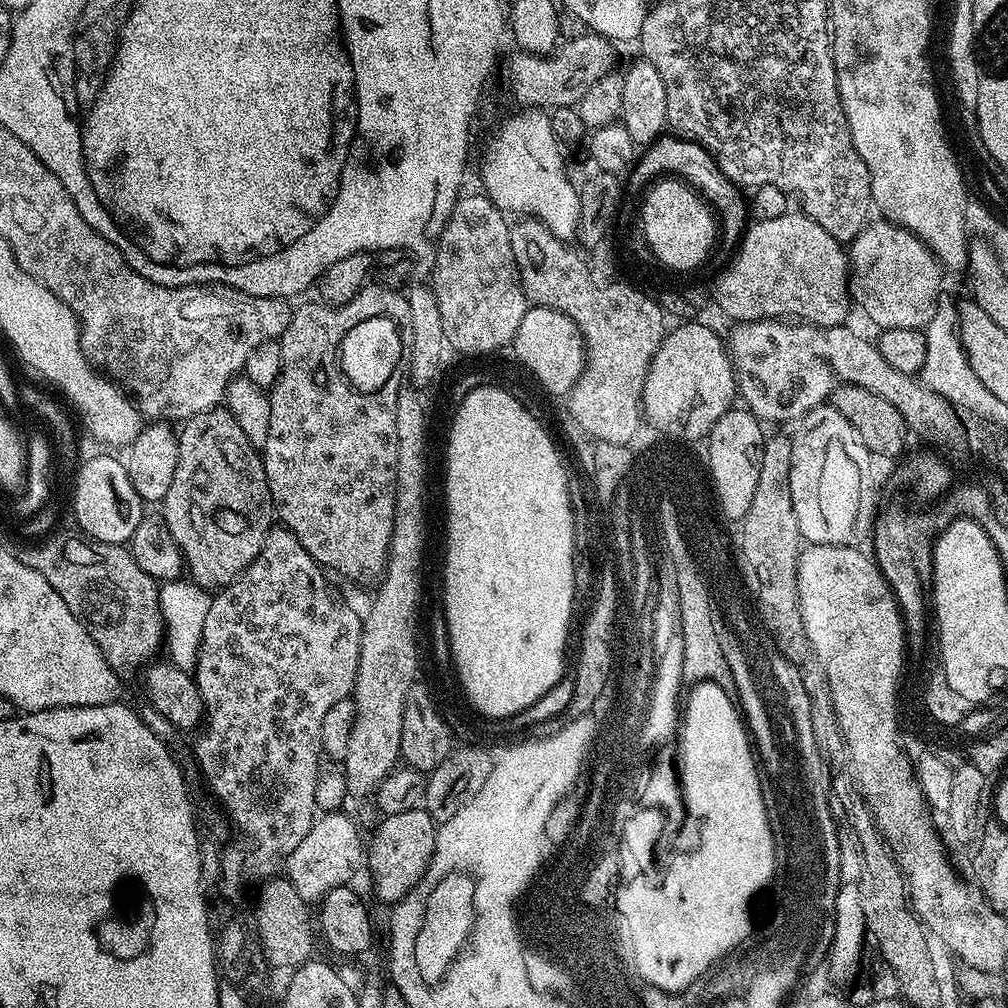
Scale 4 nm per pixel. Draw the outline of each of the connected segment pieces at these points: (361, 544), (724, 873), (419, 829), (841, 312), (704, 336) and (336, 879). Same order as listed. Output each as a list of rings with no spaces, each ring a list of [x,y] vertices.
[[[365,286],[361,288],[350,302],[333,306],[323,302],[304,304],[293,311],[286,330],[279,338],[282,350],[282,370],[276,383],[270,389],[270,431],[262,449],[262,457],[269,484],[272,507],[279,523],[293,532],[294,538],[302,542],[306,554],[316,559],[317,564],[325,570],[337,572],[356,584],[368,584],[371,580],[379,581],[385,573],[391,540],[388,529],[391,528],[392,500],[391,494],[396,491],[396,463],[398,462],[398,429],[395,425],[395,408],[399,392],[406,380],[408,354],[412,351],[412,331],[410,330],[410,306],[407,295],[395,288],[383,286]]]
[[[702,682],[695,685],[687,693],[688,705],[682,708],[682,727],[678,732],[680,740],[680,752],[678,759],[684,764],[684,781],[679,784],[682,790],[688,791],[688,804],[692,804],[692,812],[695,816],[701,816],[704,820],[704,844],[692,856],[680,856],[676,864],[672,864],[672,872],[668,872],[668,880],[664,883],[664,888],[660,891],[648,893],[650,899],[645,904],[641,904],[638,899],[629,899],[627,895],[620,899],[620,908],[624,908],[624,913],[628,915],[628,928],[632,928],[632,949],[636,952],[636,964],[640,964],[640,978],[650,987],[661,988],[661,990],[672,993],[681,992],[690,986],[700,976],[704,975],[717,961],[723,959],[732,949],[738,948],[743,944],[753,931],[752,920],[748,917],[748,903],[763,890],[773,883],[773,866],[775,860],[775,842],[772,839],[772,830],[768,822],[767,806],[764,805],[762,776],[750,766],[748,760],[748,743],[746,739],[745,722],[738,722],[734,719],[732,704],[727,704],[728,690],[721,690],[714,686],[714,682]]]
[[[408,806],[400,813],[384,816],[377,823],[375,831],[371,833],[372,845],[369,843],[366,848],[366,868],[372,873],[374,896],[380,900],[385,900],[385,905],[388,906],[401,900],[424,877],[424,871],[427,870],[428,864],[431,862],[432,855],[434,854],[438,831],[437,821],[433,820],[432,815],[424,811],[423,807],[414,807]]]
[[[801,212],[753,221],[741,237],[735,262],[718,278],[712,294],[714,304],[732,322],[790,319],[838,328],[852,308],[851,259],[843,243]]]
[[[680,322],[677,328],[667,333],[654,358],[650,362],[650,370],[646,374],[647,406],[652,420],[660,424],[660,429],[676,440],[696,440],[707,437],[708,431],[718,424],[722,414],[733,407],[738,396],[736,387],[736,370],[732,366],[732,358],[728,354],[725,341],[708,324],[696,322]]]
[[[329,811],[323,813],[315,821],[315,823],[312,824],[312,828],[310,832],[306,834],[305,838],[302,838],[302,842],[300,842],[298,846],[294,848],[294,850],[290,853],[290,855],[285,860],[285,867],[284,867],[285,877],[287,877],[289,881],[291,881],[294,888],[296,888],[296,892],[300,894],[303,900],[305,900],[308,904],[317,903],[318,901],[322,900],[325,894],[329,893],[330,890],[345,887],[347,885],[347,882],[349,882],[349,880],[351,880],[351,878],[356,875],[356,873],[361,869],[364,860],[364,841],[362,842],[360,836],[362,836],[362,834],[356,822],[350,816],[348,816],[347,814],[341,811]]]

